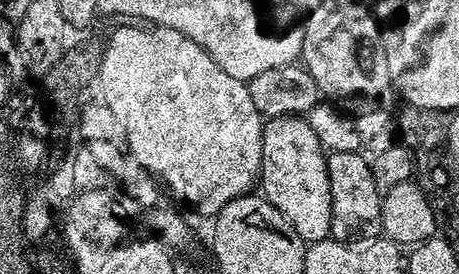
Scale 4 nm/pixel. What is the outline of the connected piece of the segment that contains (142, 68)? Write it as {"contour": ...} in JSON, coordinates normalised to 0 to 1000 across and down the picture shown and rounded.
{"contour":[[[344,95],[294,99],[303,102],[259,102],[251,120],[244,124],[242,117],[237,142],[231,150],[227,212],[218,234],[218,263],[211,288],[211,321],[224,332],[224,350],[220,350],[222,376],[233,380],[237,401],[246,401],[246,420],[255,431],[255,445],[272,467],[279,547],[290,577],[316,620],[329,628],[346,672],[383,734],[401,730],[403,741],[416,745],[407,752],[420,752],[423,770],[444,781],[479,774],[503,730],[540,712],[558,682],[560,661],[566,653],[575,427],[566,423],[560,387],[551,387],[551,358],[542,358],[542,328],[536,303],[508,285],[499,270],[490,270],[490,255],[481,255],[481,241],[473,241],[473,226],[464,226],[464,212],[455,212],[455,197],[447,182],[438,182],[438,168],[429,168],[429,153],[403,139],[403,124],[394,124],[375,102],[349,102]]]}

